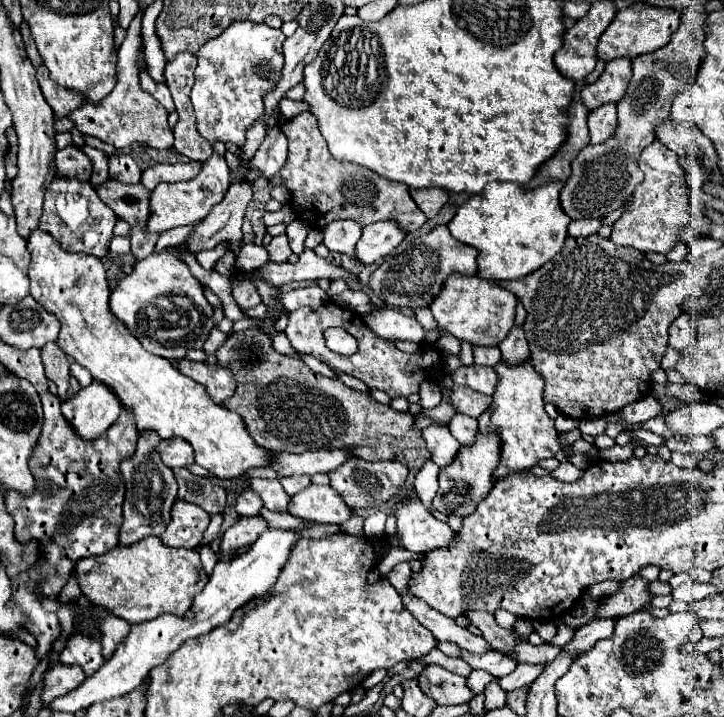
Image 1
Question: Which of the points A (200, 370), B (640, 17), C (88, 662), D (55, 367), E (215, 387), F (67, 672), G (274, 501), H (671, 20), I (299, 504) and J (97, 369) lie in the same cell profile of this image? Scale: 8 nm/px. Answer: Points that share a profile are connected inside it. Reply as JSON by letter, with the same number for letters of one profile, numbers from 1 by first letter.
{"A":1,"B":2,"C":3,"D":4,"E":1,"F":5,"G":6,"H":2,"I":7,"J":8}

